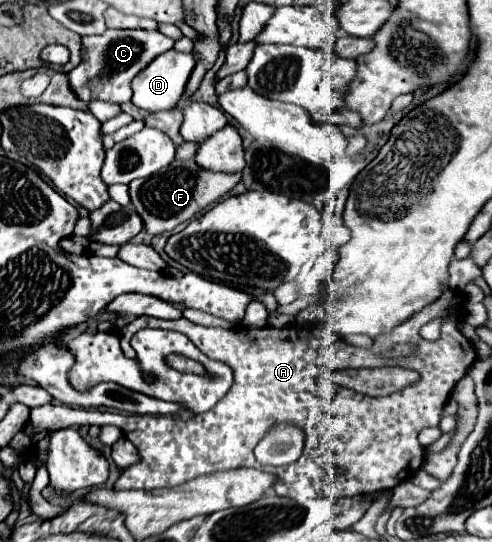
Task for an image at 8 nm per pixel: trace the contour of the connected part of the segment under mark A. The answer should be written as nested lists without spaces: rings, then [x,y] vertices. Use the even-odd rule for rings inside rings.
[[[447,291],[441,301],[435,301],[431,307],[425,307],[421,313],[417,313],[415,317],[411,317],[409,321],[405,321],[403,325],[399,325],[397,329],[393,329],[393,333],[389,335],[381,335],[375,339],[373,347],[369,351],[361,351],[355,349],[347,343],[343,343],[341,337],[333,337],[331,333],[325,333],[323,329],[301,329],[301,327],[287,327],[287,329],[271,329],[271,327],[263,327],[263,329],[219,329],[219,327],[203,327],[203,325],[195,325],[191,321],[187,321],[185,317],[177,319],[177,321],[163,321],[163,319],[153,319],[153,317],[137,317],[133,323],[129,323],[127,327],[123,327],[119,331],[121,337],[121,349],[129,359],[135,359],[135,351],[130,345],[131,338],[134,333],[142,327],[153,327],[181,331],[187,337],[191,337],[191,341],[195,343],[195,347],[201,349],[201,353],[205,353],[207,357],[213,357],[217,361],[223,361],[225,365],[229,365],[233,369],[233,385],[227,391],[227,395],[223,399],[219,399],[219,403],[193,417],[193,419],[173,419],[166,416],[152,415],[126,415],[113,411],[97,411],[97,409],[71,409],[67,405],[41,405],[31,409],[31,417],[29,423],[25,425],[25,433],[31,431],[55,431],[55,429],[65,429],[71,425],[115,425],[119,427],[125,437],[137,447],[141,461],[135,463],[133,467],[125,469],[121,473],[121,477],[117,479],[117,483],[113,487],[117,489],[157,489],[157,487],[175,487],[181,485],[193,477],[199,475],[209,475],[209,473],[217,473],[217,471],[225,471],[225,469],[233,469],[233,467],[257,467],[261,471],[273,473],[277,475],[281,481],[285,481],[287,487],[291,487],[297,493],[311,493],[311,495],[319,495],[321,497],[321,489],[323,485],[329,487],[329,499],[339,499],[339,497],[355,497],[355,495],[367,495],[367,493],[377,493],[377,491],[385,491],[385,489],[393,489],[395,485],[399,485],[399,481],[405,481],[407,477],[411,477],[423,463],[423,447],[417,441],[417,435],[423,427],[437,427],[441,421],[441,409],[453,389],[453,385],[465,375],[465,371],[469,369],[469,365],[475,361],[475,349],[473,345],[467,341],[467,337],[461,335],[461,331],[457,329],[457,319],[461,319],[463,315],[463,305],[461,305],[461,295],[455,291]],[[445,309],[453,309],[455,317],[451,317],[447,323],[443,323],[441,327],[441,339],[435,343],[429,343],[425,339],[419,337],[419,329],[431,321],[437,315],[443,315]],[[391,347],[395,347],[391,353],[387,353],[389,357],[379,357],[379,351],[389,351]],[[351,367],[407,367],[407,369],[417,369],[421,373],[421,381],[417,385],[411,385],[403,391],[397,391],[389,397],[367,397],[337,385],[329,385],[329,387],[319,387],[317,385],[317,375],[327,373],[327,371],[335,371],[335,369],[351,369]],[[279,421],[287,421],[287,423],[295,423],[305,431],[305,449],[303,455],[285,467],[269,467],[269,465],[261,465],[257,463],[253,449],[255,445],[263,439],[263,433],[267,433],[267,429]],[[329,425],[343,425],[343,427],[335,427],[335,433],[329,437]],[[329,467],[335,467],[339,473],[335,479],[329,479]]]

